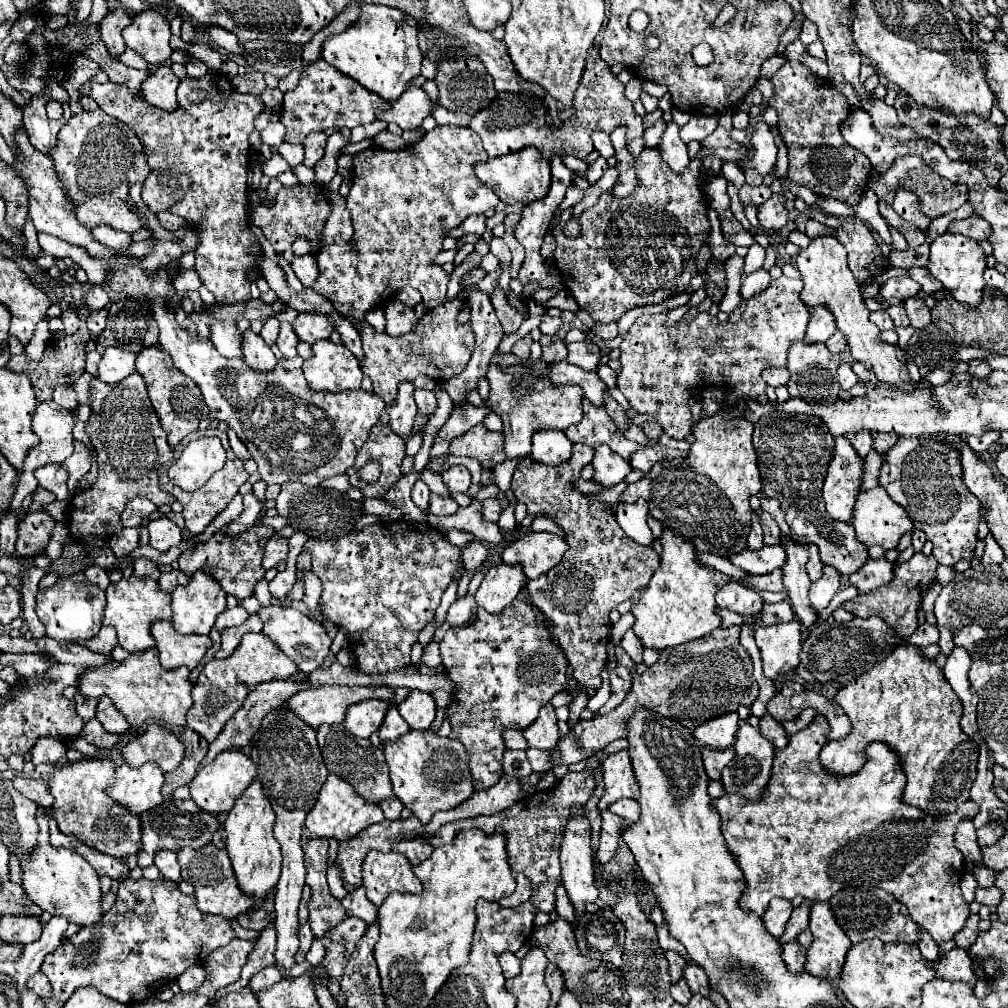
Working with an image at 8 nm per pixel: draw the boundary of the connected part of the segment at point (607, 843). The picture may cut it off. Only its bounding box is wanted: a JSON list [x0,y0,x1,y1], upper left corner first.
[595,809,627,865]

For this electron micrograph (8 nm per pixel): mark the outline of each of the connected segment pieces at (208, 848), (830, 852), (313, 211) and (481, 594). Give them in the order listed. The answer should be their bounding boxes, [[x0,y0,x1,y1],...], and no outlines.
[[177,843,255,919],[713,715,977,943],[251,183,331,253],[475,563,525,613]]

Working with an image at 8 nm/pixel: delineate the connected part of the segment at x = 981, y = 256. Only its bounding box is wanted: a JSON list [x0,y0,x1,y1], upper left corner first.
[927,231,987,305]

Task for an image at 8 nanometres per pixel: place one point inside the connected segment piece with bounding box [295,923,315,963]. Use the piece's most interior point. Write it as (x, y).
(306, 937)

